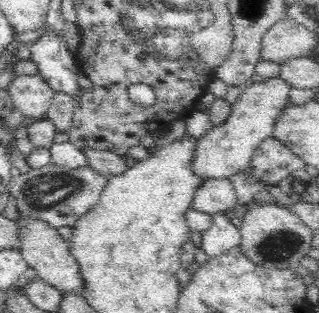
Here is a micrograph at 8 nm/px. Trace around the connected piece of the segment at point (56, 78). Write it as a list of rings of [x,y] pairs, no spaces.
[[[49,26],[47,32],[30,42],[30,45],[29,60],[36,63],[38,77],[46,81],[55,94],[82,94],[83,89],[78,85],[78,74],[81,71],[76,55],[70,54],[65,39],[54,28]]]

